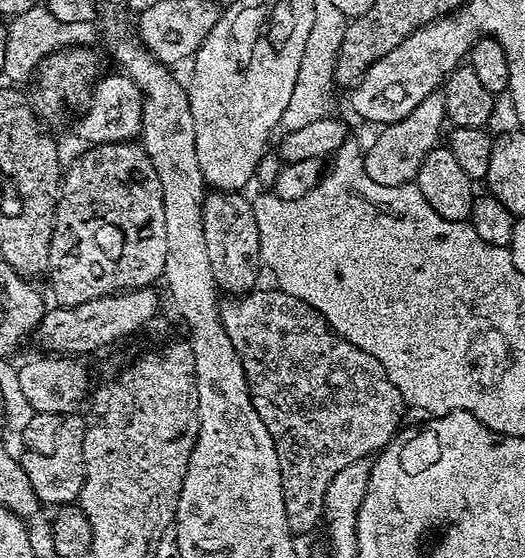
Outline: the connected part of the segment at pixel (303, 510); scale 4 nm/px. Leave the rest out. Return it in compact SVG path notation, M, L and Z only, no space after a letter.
M260 286L253 291L244 293L239 298L221 299L220 321L226 334L230 334L230 342L234 342L234 350L238 350L238 358L242 362L242 370L246 374L248 393L252 399L254 410L258 410L258 418L262 418L266 430L270 430L270 438L274 438L274 446L278 450L278 466L282 474L282 494L286 502L286 522L293 534L297 537L304 536L307 532L314 531L316 527L321 527L324 519L326 486L330 486L334 474L338 474L338 470L342 470L345 466L350 466L350 462L375 457L380 449L387 446L400 431L405 423L406 405L404 399L398 386L394 386L394 382L390 382L383 366L377 360L373 360L370 354L358 350L358 346L346 342L346 338L335 332L326 322L326 318L322 318L322 314L318 314L318 310L314 310L314 306L302 302L302 298L294 298L294 294L286 294L278 287L263 288Z

